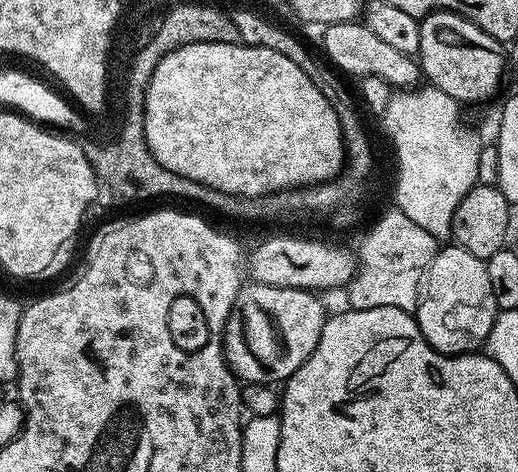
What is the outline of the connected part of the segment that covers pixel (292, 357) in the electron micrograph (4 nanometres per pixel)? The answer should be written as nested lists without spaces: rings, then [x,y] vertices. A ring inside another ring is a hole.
[[[244,284],[221,339],[231,372],[246,384],[286,382],[316,349],[324,329],[327,311],[316,297],[306,289]]]

